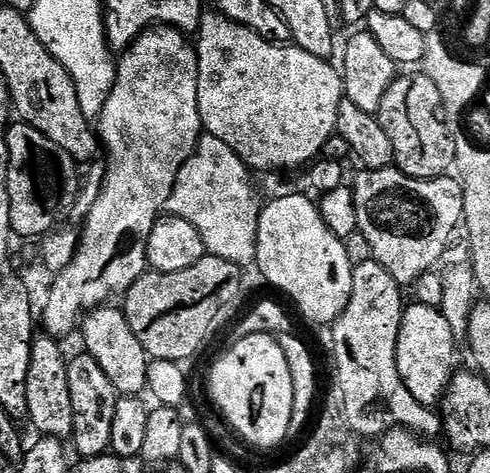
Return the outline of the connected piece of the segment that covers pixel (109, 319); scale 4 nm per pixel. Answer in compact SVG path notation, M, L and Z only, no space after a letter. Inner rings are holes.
M99 307L90 310L80 321L80 334L85 352L100 363L104 375L112 382L112 387L123 397L137 397L147 392L148 369L151 358L146 356L144 347L140 347L140 339L132 335L132 327L128 327L128 319L121 308Z

